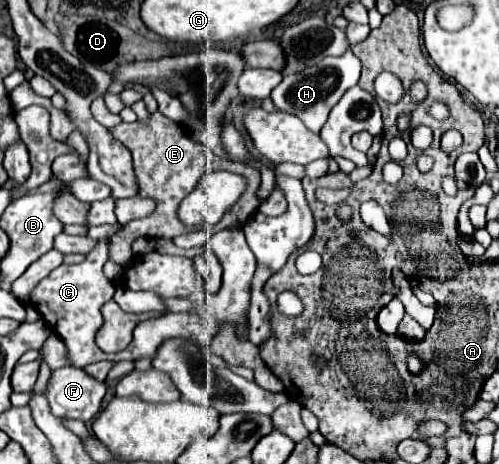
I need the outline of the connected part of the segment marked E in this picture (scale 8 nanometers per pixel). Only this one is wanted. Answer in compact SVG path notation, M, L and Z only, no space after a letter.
M160 112L150 114L150 118L146 122L120 124L120 126L112 128L110 132L114 134L114 138L118 138L122 144L126 144L126 148L132 152L134 174L138 180L138 196L156 200L156 210L148 218L128 222L124 226L124 230L112 238L110 260L118 262L118 264L126 264L132 258L130 246L136 238L140 238L140 236L144 236L144 238L176 238L180 234L190 232L190 228L186 228L178 220L178 214L176 214L178 204L182 202L184 196L188 196L198 186L198 180L206 172L204 166L208 164L208 160L210 160L210 170L222 170L222 168L226 168L226 164L222 160L214 158L212 152L206 150L206 146L196 144L192 138L188 138L186 130L180 124L172 122L170 118L166 118Z

